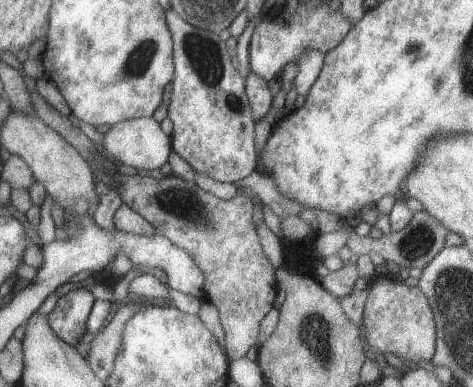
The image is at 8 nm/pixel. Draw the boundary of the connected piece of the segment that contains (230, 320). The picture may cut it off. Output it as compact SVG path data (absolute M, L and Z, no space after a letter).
M115 170L114 181L116 181L115 189L121 200L154 226L156 234L164 235L174 245L187 251L196 265L202 269L205 277L204 296L219 311L221 325L225 331L225 352L229 359L240 359L248 355L254 345L259 344L262 319L268 315L268 311L274 308L274 299L280 289L276 277L278 267L266 259L257 227L252 219L254 200L245 193L237 195L230 201L224 201L200 189L196 182L185 181L176 175L156 180L152 176L124 175Z

